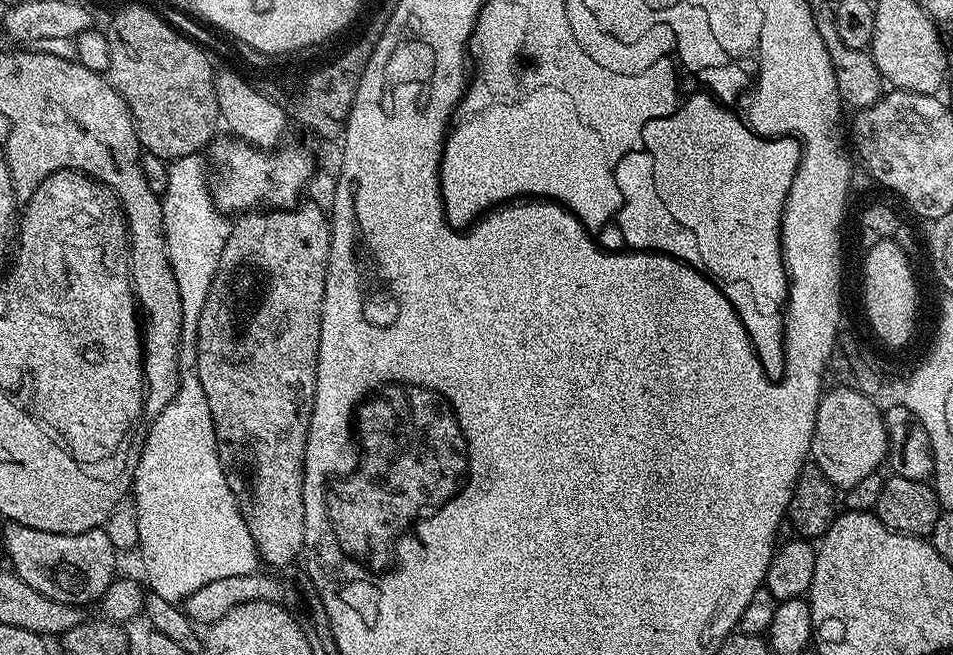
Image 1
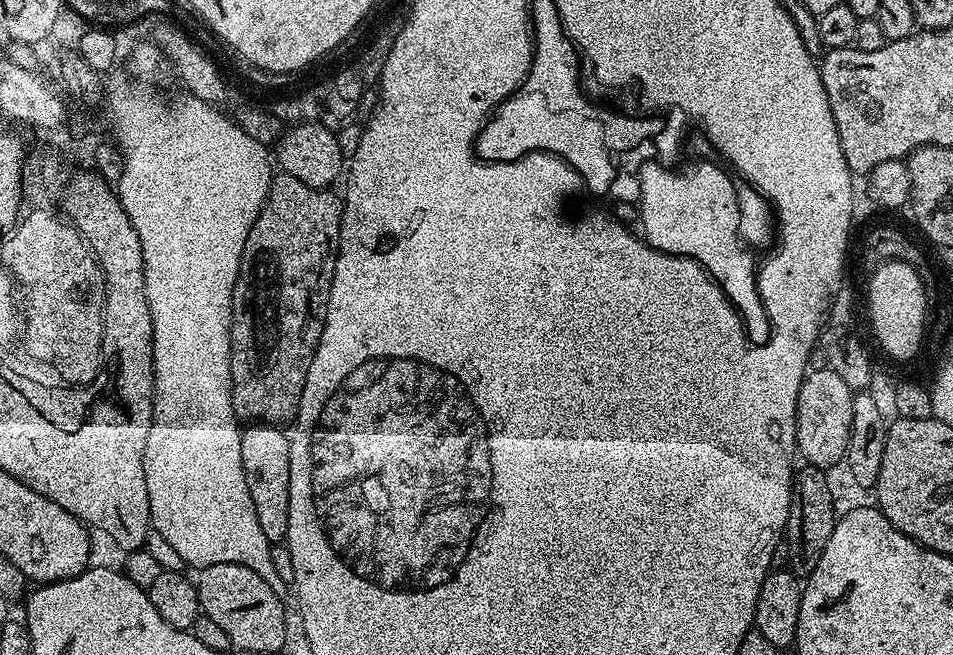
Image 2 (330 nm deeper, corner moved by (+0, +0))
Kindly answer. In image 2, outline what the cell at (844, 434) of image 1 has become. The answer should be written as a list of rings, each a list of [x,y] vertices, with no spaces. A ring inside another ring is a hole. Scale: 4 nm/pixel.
[[[829,367],[824,370],[812,370],[805,375],[796,399],[796,446],[799,455],[805,456],[808,459],[805,461],[811,467],[831,470],[839,460],[841,463],[847,457],[850,426],[854,418],[853,395],[852,388],[846,385],[841,378],[838,378],[838,374],[832,372]]]

